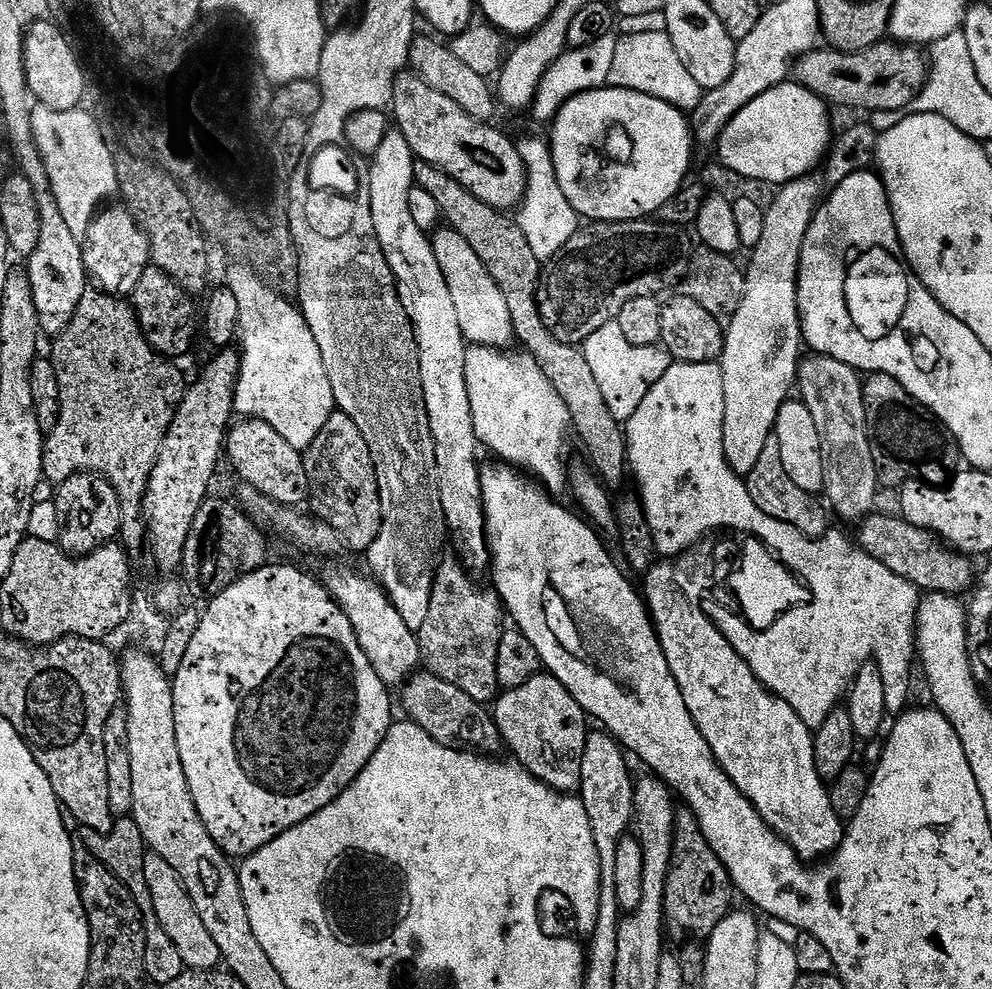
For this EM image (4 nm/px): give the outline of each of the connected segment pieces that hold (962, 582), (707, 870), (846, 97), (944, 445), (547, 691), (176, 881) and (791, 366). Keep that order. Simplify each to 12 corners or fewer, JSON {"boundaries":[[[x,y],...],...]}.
{"boundaries":[[[896,514],[859,521],[859,547],[921,593],[973,587],[973,561]],[[689,810],[676,814],[669,933],[700,942],[733,911],[732,879]],[[817,47],[794,80],[829,105],[904,112],[928,78],[923,47]],[[884,372],[864,380],[885,489],[961,471],[948,427]],[[558,678],[501,691],[500,739],[555,792],[575,793],[589,717]],[[144,858],[154,920],[185,969],[210,972],[222,957],[178,870]],[[809,174],[764,208],[726,324],[724,449],[741,478],[798,384]]]}

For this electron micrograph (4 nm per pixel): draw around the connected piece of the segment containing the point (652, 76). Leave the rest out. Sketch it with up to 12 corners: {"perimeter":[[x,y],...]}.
{"perimeter":[[667,32],[620,36],[608,84],[694,110]]}

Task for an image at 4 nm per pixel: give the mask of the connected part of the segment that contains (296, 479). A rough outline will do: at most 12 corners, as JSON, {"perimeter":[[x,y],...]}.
{"perimeter":[[244,418],[226,437],[243,483],[279,504],[309,499],[301,449]]}

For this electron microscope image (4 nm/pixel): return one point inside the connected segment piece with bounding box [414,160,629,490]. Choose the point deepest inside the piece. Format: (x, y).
(496, 237)

